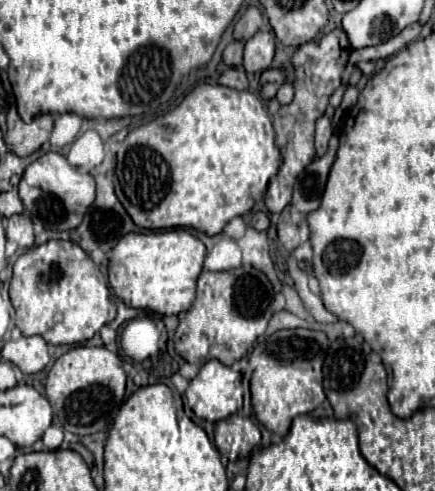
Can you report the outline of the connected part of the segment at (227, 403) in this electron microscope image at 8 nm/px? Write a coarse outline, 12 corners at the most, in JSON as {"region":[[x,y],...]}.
{"region":[[209,360],[185,392],[195,416],[242,411],[250,376]]}

